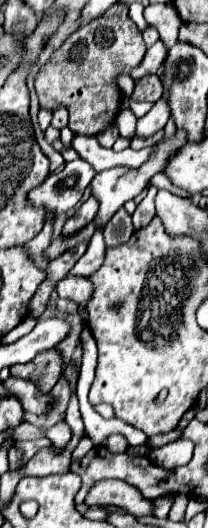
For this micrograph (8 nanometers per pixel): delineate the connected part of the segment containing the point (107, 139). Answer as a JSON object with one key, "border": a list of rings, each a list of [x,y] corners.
{"border":[[[112,125],[108,131],[102,131],[100,135],[96,135],[96,139],[100,139],[102,147],[112,147],[112,145],[114,145],[114,141],[118,139],[118,127],[116,127],[116,125]]]}

